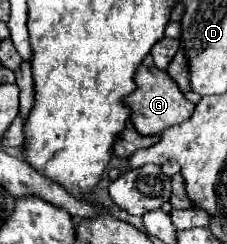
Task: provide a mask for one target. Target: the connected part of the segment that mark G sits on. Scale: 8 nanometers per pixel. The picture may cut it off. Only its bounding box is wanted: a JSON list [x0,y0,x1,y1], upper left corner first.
[124,65,194,135]

